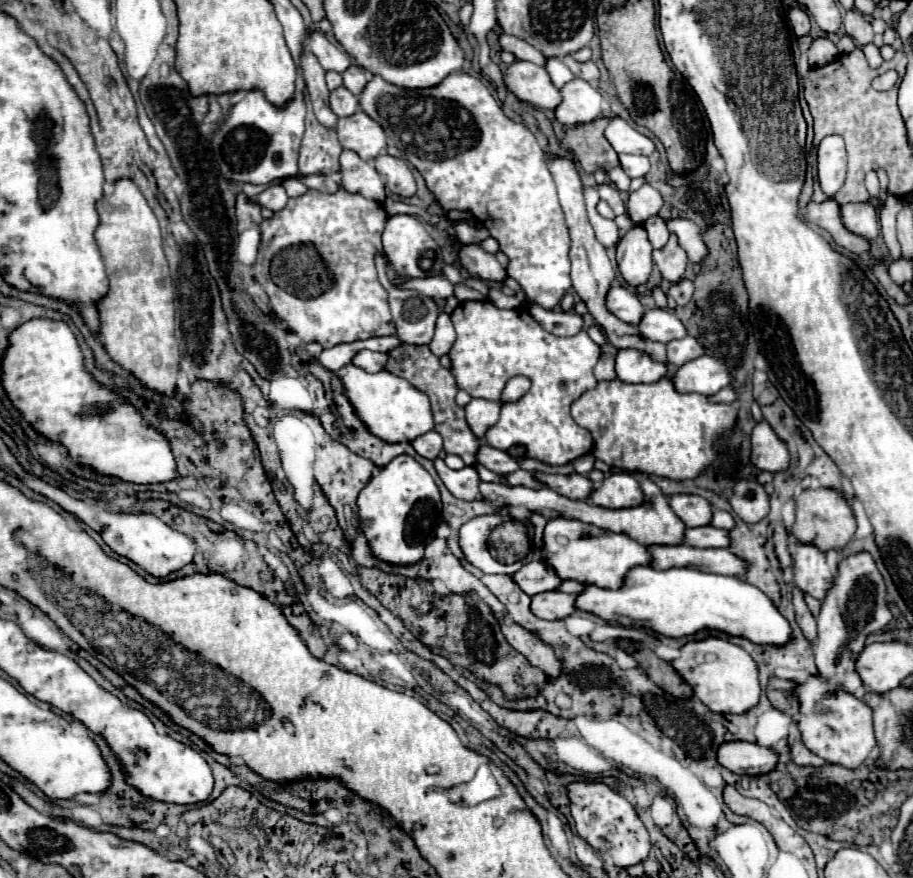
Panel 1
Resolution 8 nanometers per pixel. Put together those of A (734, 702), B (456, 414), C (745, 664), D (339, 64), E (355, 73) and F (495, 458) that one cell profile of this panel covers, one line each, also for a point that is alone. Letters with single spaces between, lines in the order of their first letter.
A C
B
D
E
F

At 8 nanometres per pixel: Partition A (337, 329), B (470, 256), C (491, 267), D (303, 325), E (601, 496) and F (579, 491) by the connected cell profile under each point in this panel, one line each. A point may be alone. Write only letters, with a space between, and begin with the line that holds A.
A D
B C
E
F

